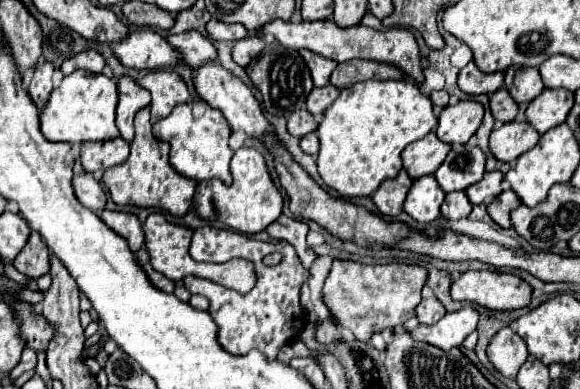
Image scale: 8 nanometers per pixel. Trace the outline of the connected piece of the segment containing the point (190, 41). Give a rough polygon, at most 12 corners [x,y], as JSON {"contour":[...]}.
{"contour":[[189,31],[167,35],[179,61],[195,69],[217,51],[207,37]]}

